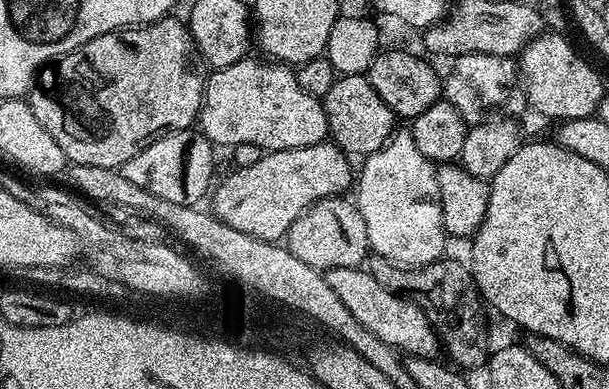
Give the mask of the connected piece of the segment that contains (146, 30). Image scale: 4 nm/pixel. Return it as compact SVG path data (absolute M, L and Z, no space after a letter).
M166 16L160 18L158 22L146 22L143 26L134 26L124 30L116 30L115 32L107 32L103 36L95 36L87 44L83 44L77 50L64 55L56 63L57 79L53 82L53 87L49 91L30 89L27 95L27 101L31 112L35 112L39 124L43 124L43 128L47 128L47 132L51 132L51 136L55 136L55 144L59 144L59 148L63 148L66 159L73 164L91 164L99 168L111 168L112 170L124 166L127 160L131 160L131 156L135 156L139 152L143 152L143 148L150 146L157 138L161 138L164 134L169 134L172 130L190 129L198 121L201 113L201 102L205 98L205 80L207 77L207 67L205 57L199 52L199 48L195 44L195 40L191 36L188 25L184 21L181 22L174 16Z

